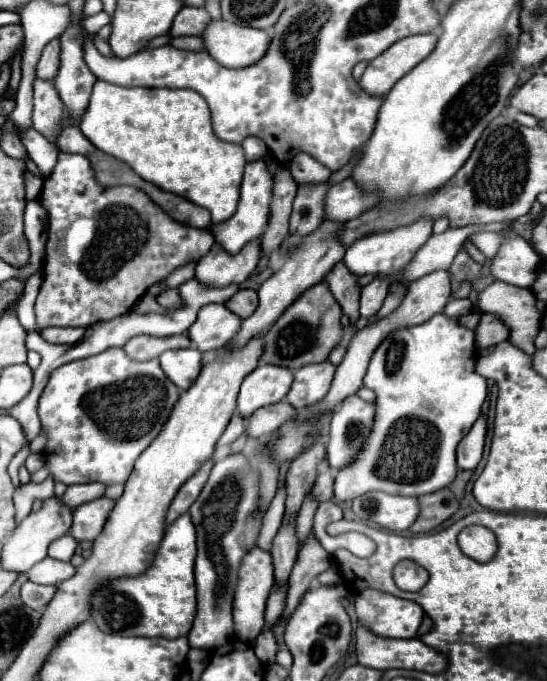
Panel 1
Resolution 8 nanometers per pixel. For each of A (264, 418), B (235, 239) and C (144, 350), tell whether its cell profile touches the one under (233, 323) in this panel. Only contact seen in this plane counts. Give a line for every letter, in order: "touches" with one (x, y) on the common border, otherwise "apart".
A: apart
B: apart
C: touches (189, 339)

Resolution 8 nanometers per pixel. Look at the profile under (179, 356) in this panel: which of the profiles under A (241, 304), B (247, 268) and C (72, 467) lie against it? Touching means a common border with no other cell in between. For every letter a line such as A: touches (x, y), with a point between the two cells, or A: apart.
A: apart
B: apart
C: touches (167, 376)

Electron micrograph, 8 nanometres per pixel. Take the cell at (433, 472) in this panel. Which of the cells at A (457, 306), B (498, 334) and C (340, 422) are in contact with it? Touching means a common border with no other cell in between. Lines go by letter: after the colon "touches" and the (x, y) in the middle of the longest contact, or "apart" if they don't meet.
A: touches (449, 316)
B: touches (473, 341)
C: touches (365, 440)

